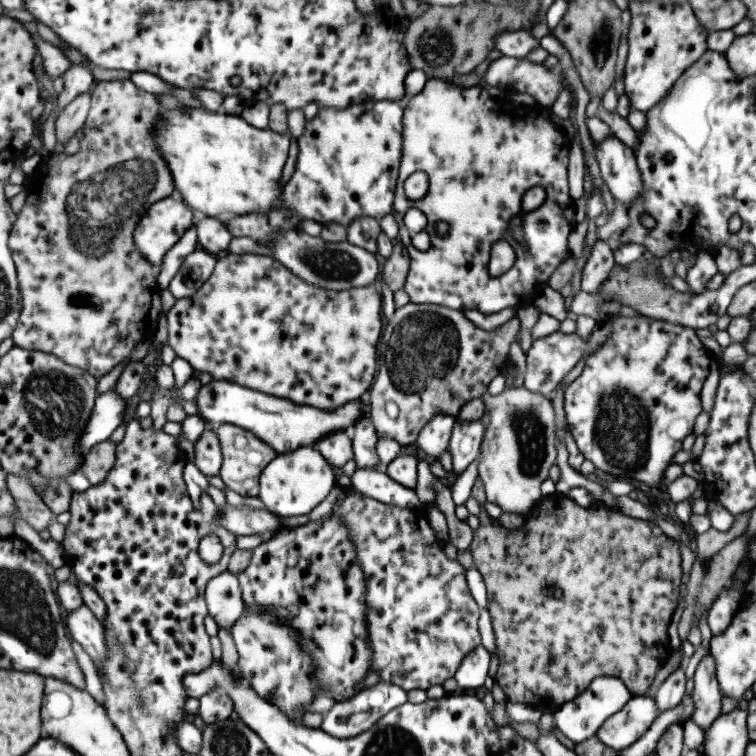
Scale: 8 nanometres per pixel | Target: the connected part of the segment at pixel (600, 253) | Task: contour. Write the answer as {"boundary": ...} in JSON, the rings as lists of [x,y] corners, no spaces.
{"boundary":[[[597,239],[582,270],[580,286],[584,292],[588,292],[588,294],[599,293],[606,276],[609,275],[613,265],[616,264],[613,252],[614,248],[610,241]]]}

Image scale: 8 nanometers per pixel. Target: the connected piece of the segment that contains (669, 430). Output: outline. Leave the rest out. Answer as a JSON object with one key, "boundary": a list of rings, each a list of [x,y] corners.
{"boundary":[[[623,315],[610,317],[610,322],[611,333],[607,336],[607,340],[603,342],[603,346],[597,350],[595,355],[588,356],[580,376],[576,380],[573,380],[571,385],[565,389],[563,402],[568,427],[584,459],[590,460],[600,473],[634,479],[646,483],[650,487],[663,487],[662,477],[664,477],[664,472],[672,464],[674,455],[680,453],[680,450],[682,450],[682,442],[686,436],[693,432],[696,417],[703,412],[702,404],[700,403],[700,392],[702,392],[704,380],[706,380],[706,377],[710,374],[710,370],[712,370],[713,365],[716,363],[716,358],[708,353],[704,344],[698,339],[695,331],[696,328],[688,328],[685,324],[674,324],[667,322],[667,320],[658,320],[646,316],[626,317]]]}

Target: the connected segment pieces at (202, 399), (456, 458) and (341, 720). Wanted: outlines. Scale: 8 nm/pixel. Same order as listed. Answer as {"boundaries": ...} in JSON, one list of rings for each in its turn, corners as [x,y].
{"boundaries":[[[[214,380],[201,385],[194,402],[198,405],[198,416],[207,425],[213,427],[225,423],[234,424],[254,433],[258,439],[270,445],[277,455],[298,451],[306,445],[315,445],[324,436],[344,431],[350,425],[356,425],[364,417],[364,402],[353,400],[334,409],[334,412],[322,412],[310,405],[296,404],[294,401],[278,398],[263,392],[254,391],[230,380]]],[[[482,418],[476,422],[456,421],[449,441],[450,455],[452,455],[452,475],[459,476],[479,458],[482,438],[485,434]]],[[[380,681],[368,689],[362,689],[352,699],[335,703],[332,708],[323,715],[321,729],[330,736],[341,739],[356,736],[358,733],[368,730],[377,720],[386,713],[402,706],[407,700],[407,692],[399,688],[397,684]]]]}

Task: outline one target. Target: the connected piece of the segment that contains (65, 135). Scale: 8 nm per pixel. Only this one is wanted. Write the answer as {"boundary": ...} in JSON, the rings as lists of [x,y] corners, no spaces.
{"boundary":[[[91,91],[77,94],[74,100],[66,105],[55,120],[58,148],[62,149],[65,142],[80,131],[86,122],[91,107]]]}

